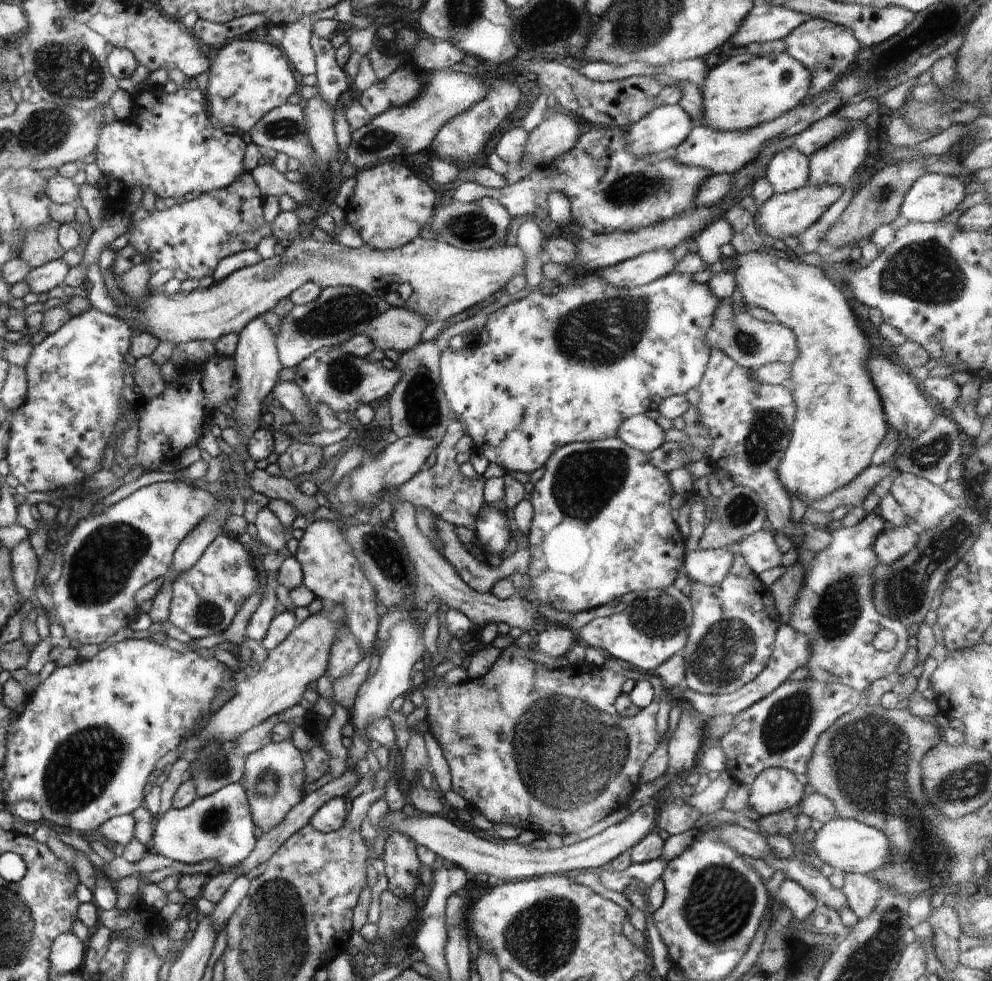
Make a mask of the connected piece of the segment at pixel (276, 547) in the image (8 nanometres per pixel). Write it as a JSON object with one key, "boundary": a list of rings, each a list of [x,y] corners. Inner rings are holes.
{"boundary":[[[268,507],[258,512],[252,531],[270,552],[277,553],[287,548],[286,544],[290,538],[289,530]]]}

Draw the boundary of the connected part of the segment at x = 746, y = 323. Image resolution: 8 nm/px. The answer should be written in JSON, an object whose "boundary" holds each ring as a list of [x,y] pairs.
{"boundary":[[[729,298],[719,300],[712,322],[705,332],[705,343],[711,352],[723,352],[738,366],[751,372],[775,362],[792,365],[799,355],[797,338],[790,328],[751,317],[746,310],[738,310]]]}

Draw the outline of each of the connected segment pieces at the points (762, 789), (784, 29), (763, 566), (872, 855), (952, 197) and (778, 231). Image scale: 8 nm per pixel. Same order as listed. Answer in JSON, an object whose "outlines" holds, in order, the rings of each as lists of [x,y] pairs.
{"outlines":[[[[768,767],[764,769],[749,787],[749,806],[748,812],[754,810],[762,817],[766,814],[779,813],[782,811],[790,811],[792,806],[798,804],[804,796],[805,781],[803,778],[790,772],[788,769],[780,767]]],[[[758,1],[732,35],[732,44],[748,46],[752,43],[784,39],[804,22],[805,18],[806,16],[787,8]]],[[[762,529],[741,540],[735,548],[736,553],[747,560],[747,565],[757,575],[775,566],[782,566],[784,553],[776,545],[774,535],[774,532]]],[[[842,817],[824,823],[811,843],[814,852],[822,862],[830,864],[836,871],[845,873],[872,874],[877,868],[888,863],[887,858],[891,855],[891,845],[882,831]]],[[[926,173],[908,189],[901,204],[899,214],[909,221],[917,223],[938,223],[945,216],[954,212],[958,204],[967,195],[965,190],[967,180],[942,173]]],[[[809,180],[806,186],[785,193],[774,193],[757,212],[755,222],[760,232],[774,238],[799,237],[810,228],[824,211],[842,196],[844,188],[838,185],[813,185]]]]}

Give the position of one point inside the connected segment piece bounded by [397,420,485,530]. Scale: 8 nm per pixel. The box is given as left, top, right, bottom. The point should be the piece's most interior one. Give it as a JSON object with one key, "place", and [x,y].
{"place":[443,489]}

